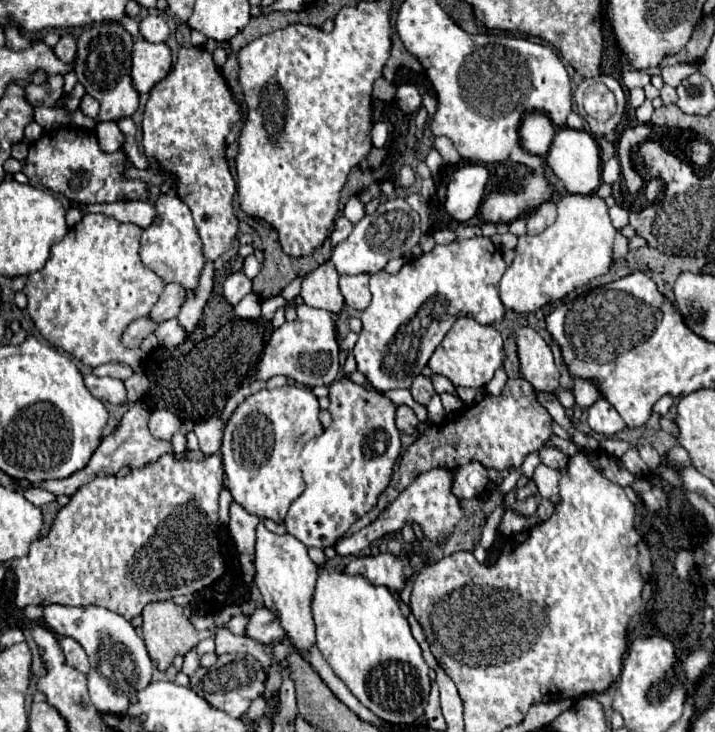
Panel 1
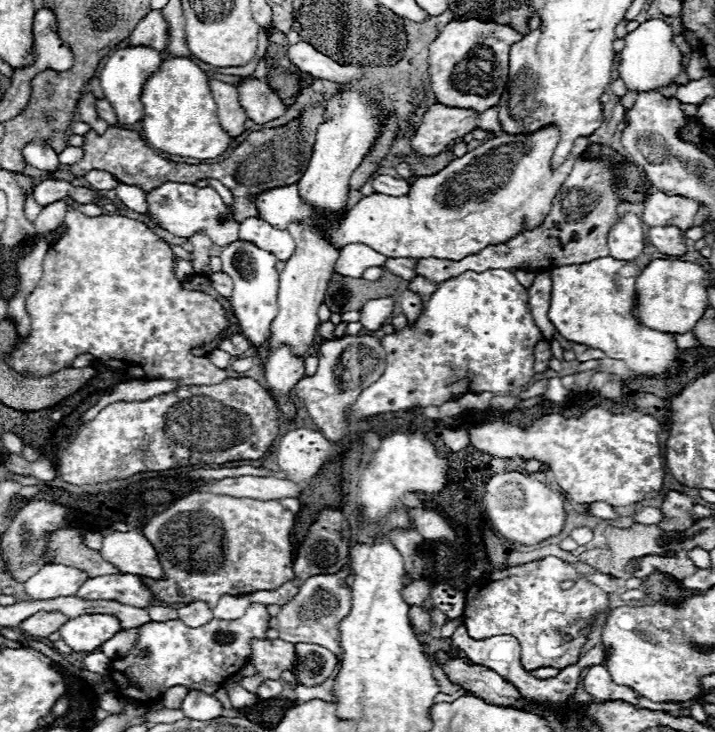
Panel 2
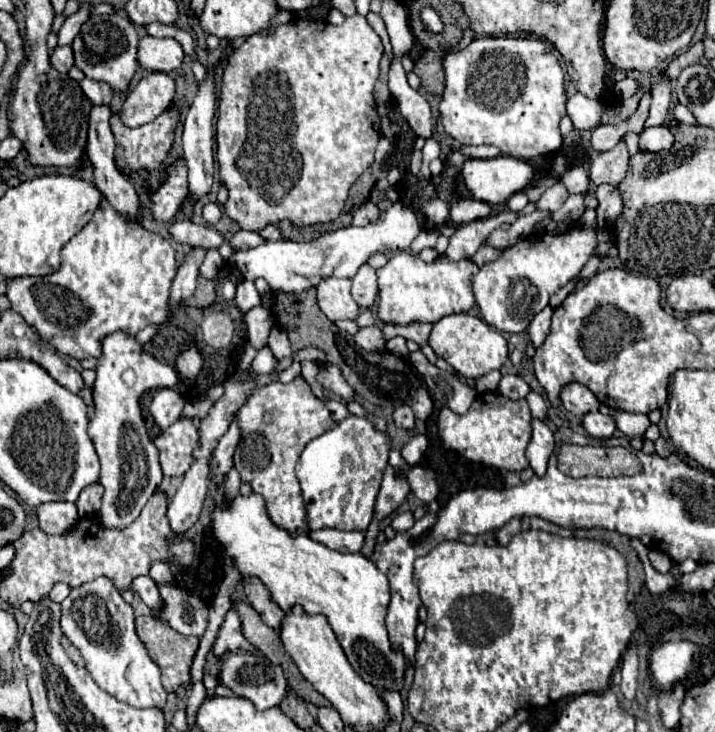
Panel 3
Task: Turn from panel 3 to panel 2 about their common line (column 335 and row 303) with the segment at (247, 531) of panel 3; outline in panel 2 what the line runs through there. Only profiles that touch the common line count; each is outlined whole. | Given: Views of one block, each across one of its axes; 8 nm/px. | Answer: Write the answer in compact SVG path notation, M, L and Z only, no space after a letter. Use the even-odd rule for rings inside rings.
M612 256L552 268L554 288L548 318L562 338L598 348L606 352L608 358L624 360L636 376L660 376L666 370L678 368L678 350L672 334L650 330L630 316L638 274L640 268L634 262L616 260Z

